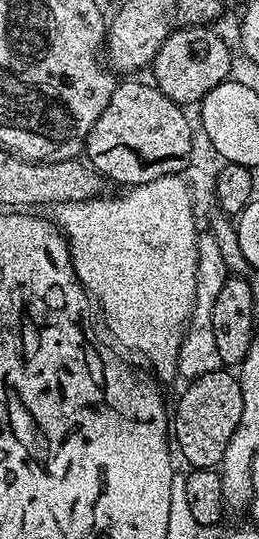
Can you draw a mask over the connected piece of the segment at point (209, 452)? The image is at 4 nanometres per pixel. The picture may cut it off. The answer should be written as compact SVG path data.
M227 370L198 376L186 385L175 412L173 408L173 444L192 469L214 469L223 459L223 451L241 418L241 386Z

